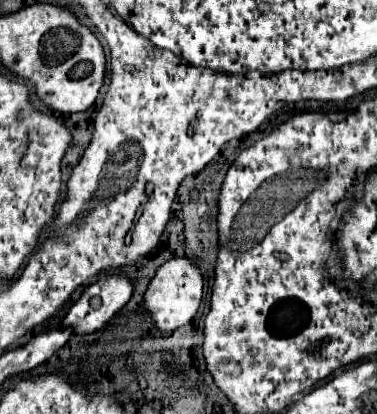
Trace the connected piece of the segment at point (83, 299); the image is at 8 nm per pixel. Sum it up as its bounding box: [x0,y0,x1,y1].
[61,275,133,335]

